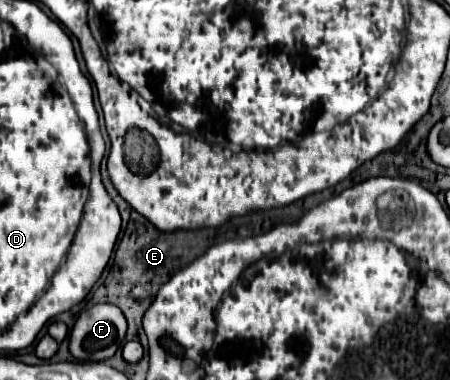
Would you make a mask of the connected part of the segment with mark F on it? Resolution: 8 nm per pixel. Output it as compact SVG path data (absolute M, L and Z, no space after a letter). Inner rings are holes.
M93 305L83 311L71 331L69 349L81 361L103 361L113 357L117 347L125 343L127 321L115 305Z

